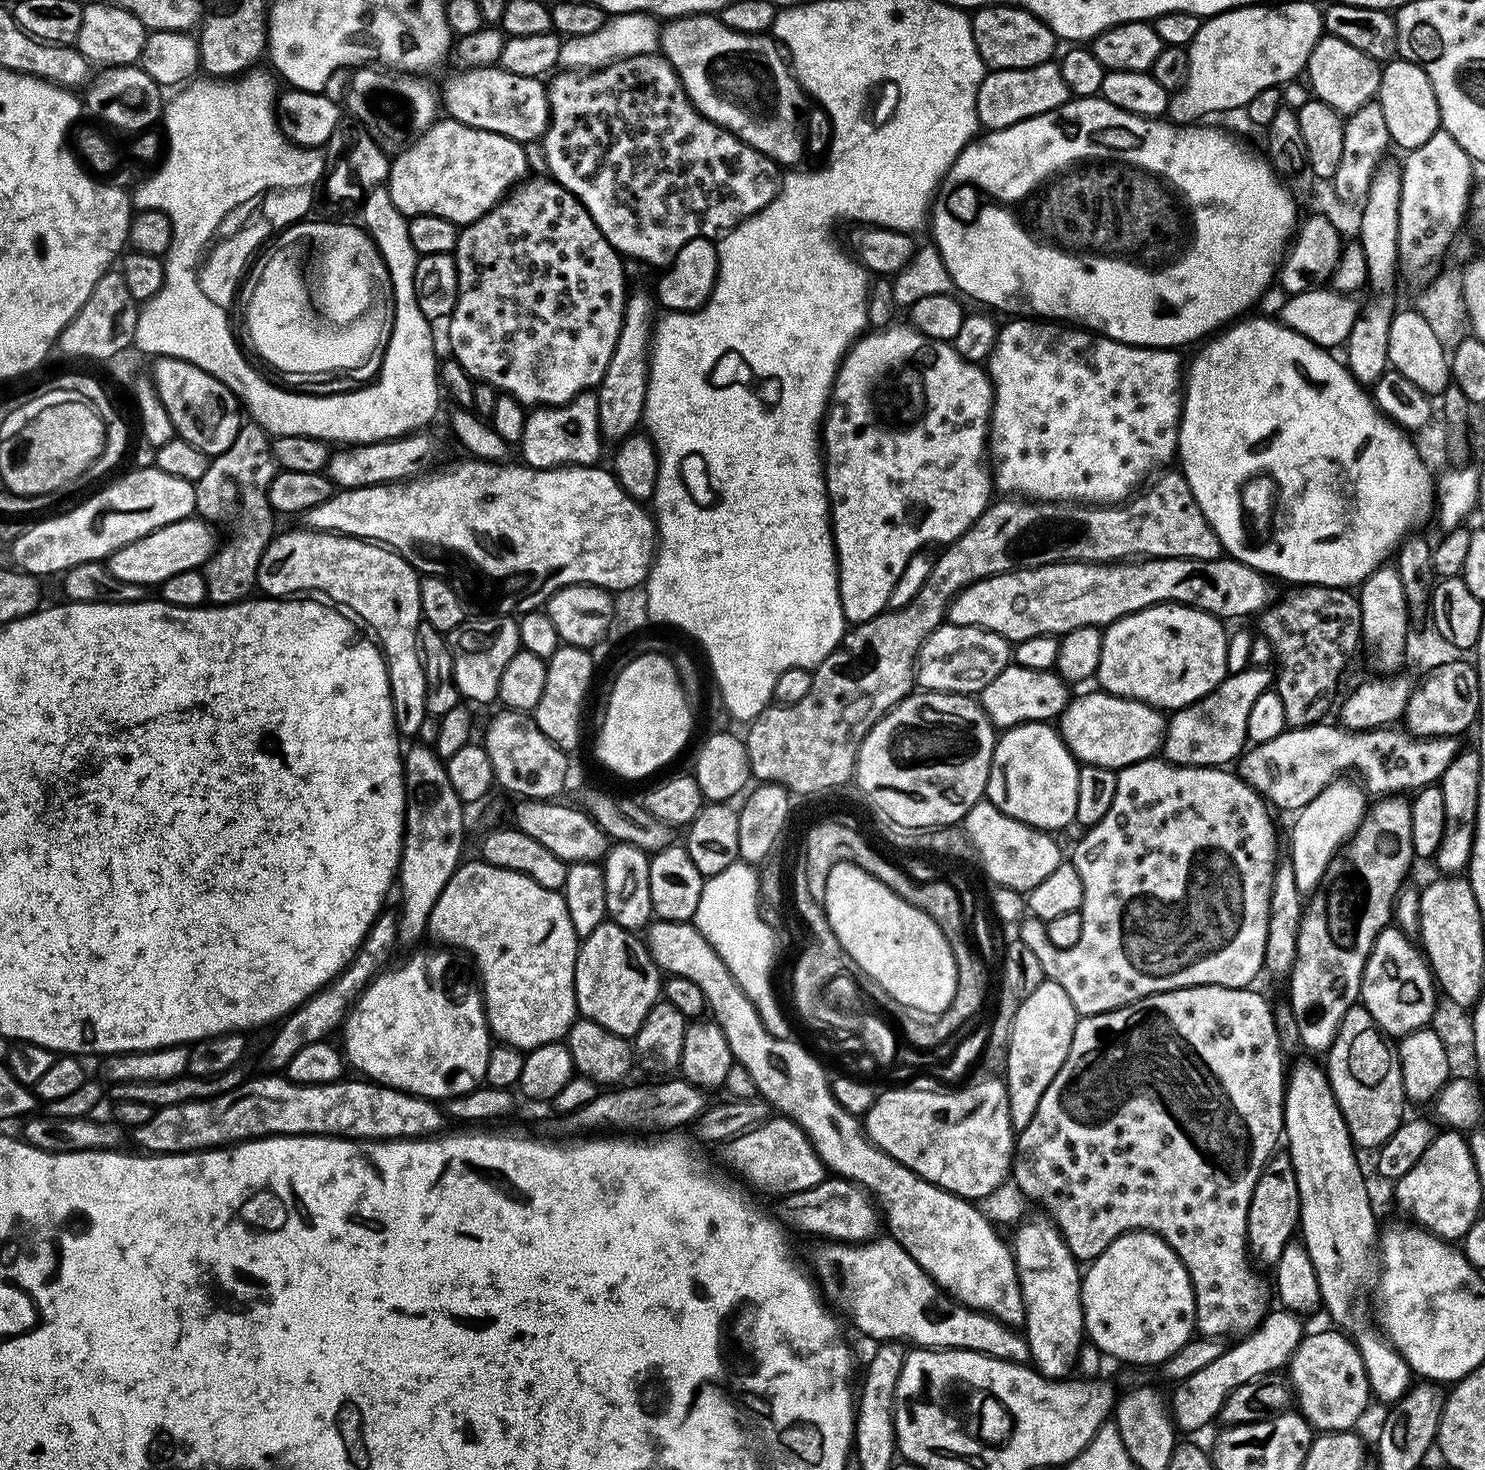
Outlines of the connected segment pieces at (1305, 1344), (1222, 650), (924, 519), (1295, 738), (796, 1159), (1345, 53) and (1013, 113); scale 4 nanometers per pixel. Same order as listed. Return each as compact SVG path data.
M1309 1331L1288 1361L1286 1375L1292 1381L1298 1411L1313 1429L1320 1432L1346 1432L1357 1427L1355 1424L1359 1422L1360 1415L1368 1408L1368 1375L1356 1343L1343 1331L1331 1331Z
M1153 604L1151 608L1143 608L1140 612L1131 612L1129 616L1123 616L1103 629L1102 658L1098 658L1095 683L1100 683L1097 685L1103 691L1140 700L1153 708L1185 708L1187 704L1210 694L1229 675L1228 636L1223 627L1225 625L1217 617L1186 604Z
M893 322L887 328L878 328L865 331L864 335L852 345L851 350L844 356L844 361L840 364L840 369L836 375L836 381L832 383L832 398L828 401L828 411L824 414L822 425L822 459L824 462L824 481L828 487L828 498L830 501L830 523L832 525L832 541L836 544L836 574L840 578L840 601L844 611L845 621L849 625L855 626L870 622L874 617L879 616L881 612L888 608L888 599L894 590L894 582L902 578L902 570L906 570L906 562L914 555L923 553L927 544L940 544L947 546L953 544L971 524L976 521L988 509L989 504L994 500L994 485L992 483L992 474L989 465L986 463L986 449L988 446L988 422L992 419L992 380L988 377L987 371L977 361L962 358L958 350L947 340L935 340L923 334L912 327L911 323Z
M1328 723L1307 724L1305 728L1289 727L1278 734L1278 738L1270 738L1270 742L1252 744L1239 757L1240 779L1263 794L1271 805L1277 804L1292 814L1314 802L1326 785L1351 773L1348 772L1351 768L1356 771L1355 779L1369 797L1415 794L1439 782L1450 762L1454 762L1462 750L1461 741L1455 736L1413 736L1396 726L1349 732L1343 726Z
M770 1118L754 1130L727 1141L722 1151L725 1162L732 1164L733 1170L737 1172L735 1175L745 1185L753 1189L761 1188L764 1192L801 1192L810 1190L810 1186L818 1186L818 1182L826 1179L824 1163L814 1150L810 1138L787 1118Z
M1325 34L1320 37L1308 59L1306 84L1315 99L1326 102L1326 106L1347 118L1353 112L1362 110L1366 102L1377 99L1380 91L1380 70L1381 65L1374 57L1368 57L1342 38Z
M1049 62L1033 68L998 68L989 71L982 86L978 86L976 113L985 129L995 130L1014 126L1038 114L1046 114L1065 104L1069 98L1070 93L1062 78L1059 63Z

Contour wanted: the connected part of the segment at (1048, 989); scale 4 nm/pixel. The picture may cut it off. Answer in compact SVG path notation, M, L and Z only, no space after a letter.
M1047 978L1040 983L1038 990L1034 990L1034 994L1020 1001L1012 1023L1006 1069L1008 1105L1013 1129L1030 1126L1030 1118L1034 1118L1034 1110L1038 1110L1038 1102L1042 1102L1046 1086L1054 1082L1054 1074L1058 1074L1058 1070L1062 1070L1062 1062L1066 1062L1077 1019L1066 990L1062 990L1058 982Z

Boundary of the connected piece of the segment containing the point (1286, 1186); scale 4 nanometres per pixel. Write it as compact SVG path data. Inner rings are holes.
M1277 1151L1264 1163L1262 1174L1254 1186L1254 1194L1250 1194L1250 1210L1246 1214L1246 1238L1248 1254L1253 1265L1271 1269L1282 1258L1282 1250L1297 1235L1300 1223L1300 1199L1298 1198L1298 1174L1294 1174L1294 1162L1287 1151Z

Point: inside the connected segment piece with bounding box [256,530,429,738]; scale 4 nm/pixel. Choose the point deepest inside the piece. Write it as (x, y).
(381, 587)

